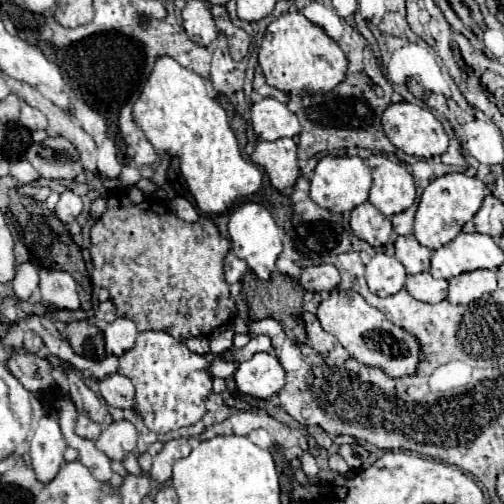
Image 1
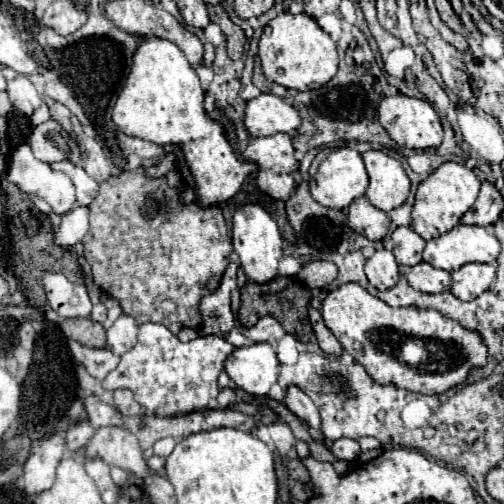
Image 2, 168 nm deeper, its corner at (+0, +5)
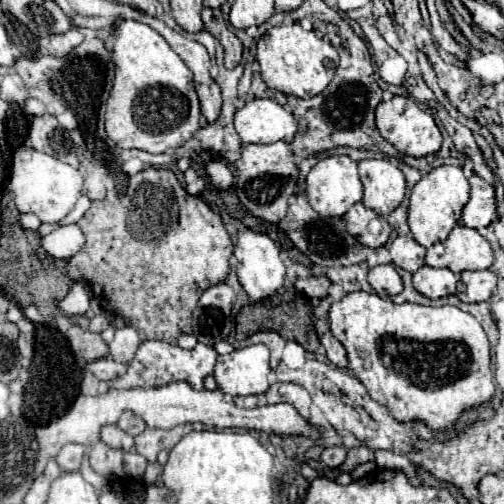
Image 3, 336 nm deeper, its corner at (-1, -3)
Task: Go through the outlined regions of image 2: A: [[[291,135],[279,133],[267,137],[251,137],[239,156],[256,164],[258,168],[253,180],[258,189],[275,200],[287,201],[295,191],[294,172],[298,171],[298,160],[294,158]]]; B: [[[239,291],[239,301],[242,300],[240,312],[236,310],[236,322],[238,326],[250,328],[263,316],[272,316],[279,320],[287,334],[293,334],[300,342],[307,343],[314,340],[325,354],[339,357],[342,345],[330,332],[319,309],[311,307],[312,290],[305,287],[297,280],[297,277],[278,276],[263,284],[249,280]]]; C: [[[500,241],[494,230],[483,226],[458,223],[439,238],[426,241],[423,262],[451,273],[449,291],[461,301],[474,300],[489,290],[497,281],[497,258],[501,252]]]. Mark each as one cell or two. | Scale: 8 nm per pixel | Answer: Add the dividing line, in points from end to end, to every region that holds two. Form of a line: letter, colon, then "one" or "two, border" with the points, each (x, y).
A: one
B: two, border (310, 306), (307, 309), (307, 316), (313, 339)
C: two, border (496, 265), (485, 262), (468, 262), (450, 272)

